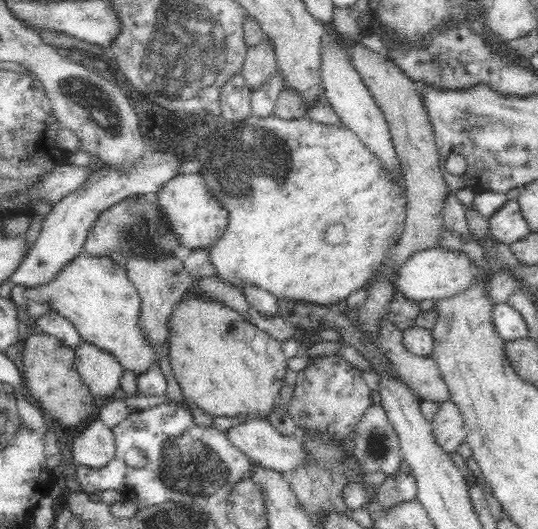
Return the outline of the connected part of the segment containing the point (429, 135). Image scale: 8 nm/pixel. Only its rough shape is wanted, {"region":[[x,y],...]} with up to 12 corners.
{"region":[[351,43],[354,68],[388,123],[407,217],[378,279],[439,246],[445,198],[419,85],[380,53]]}

